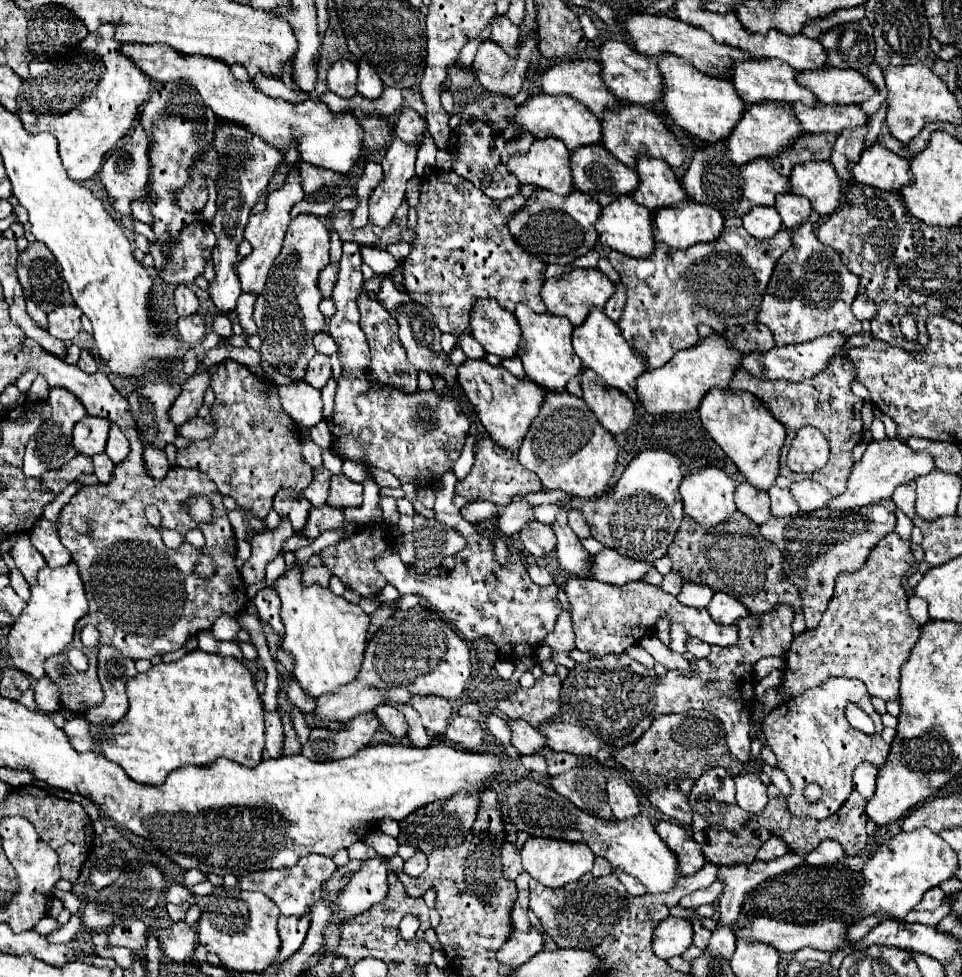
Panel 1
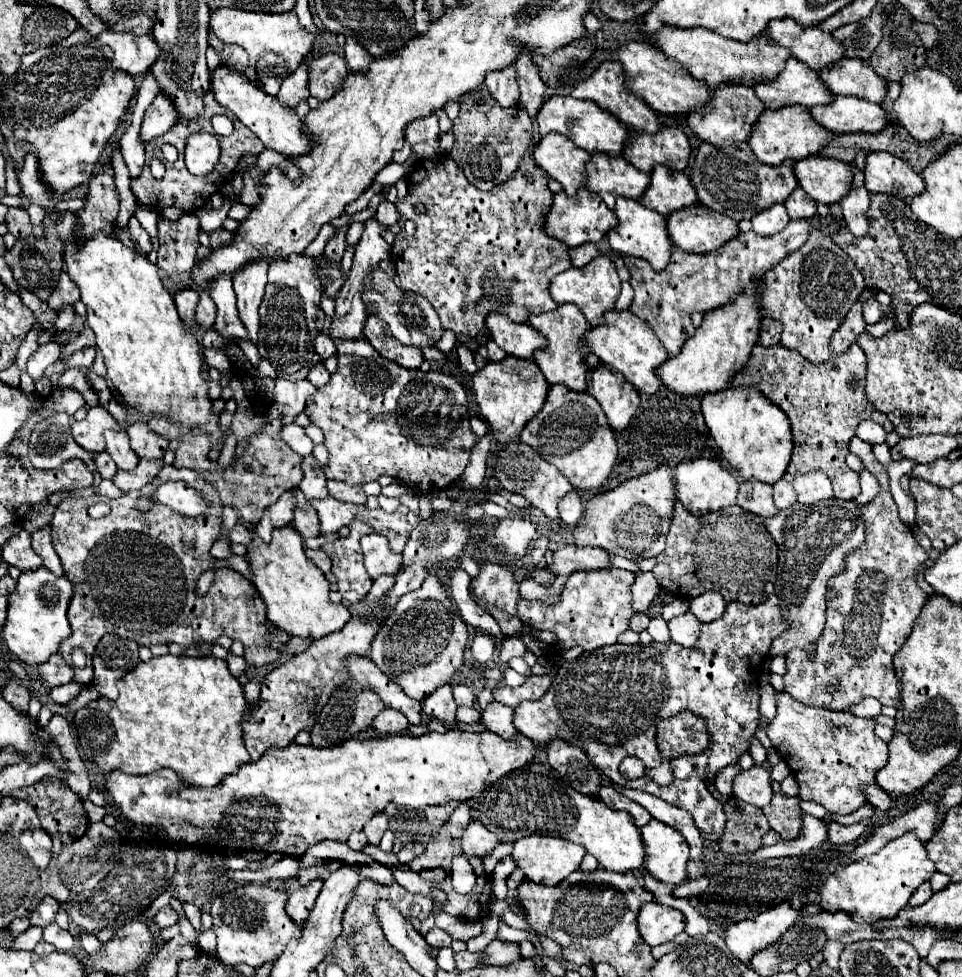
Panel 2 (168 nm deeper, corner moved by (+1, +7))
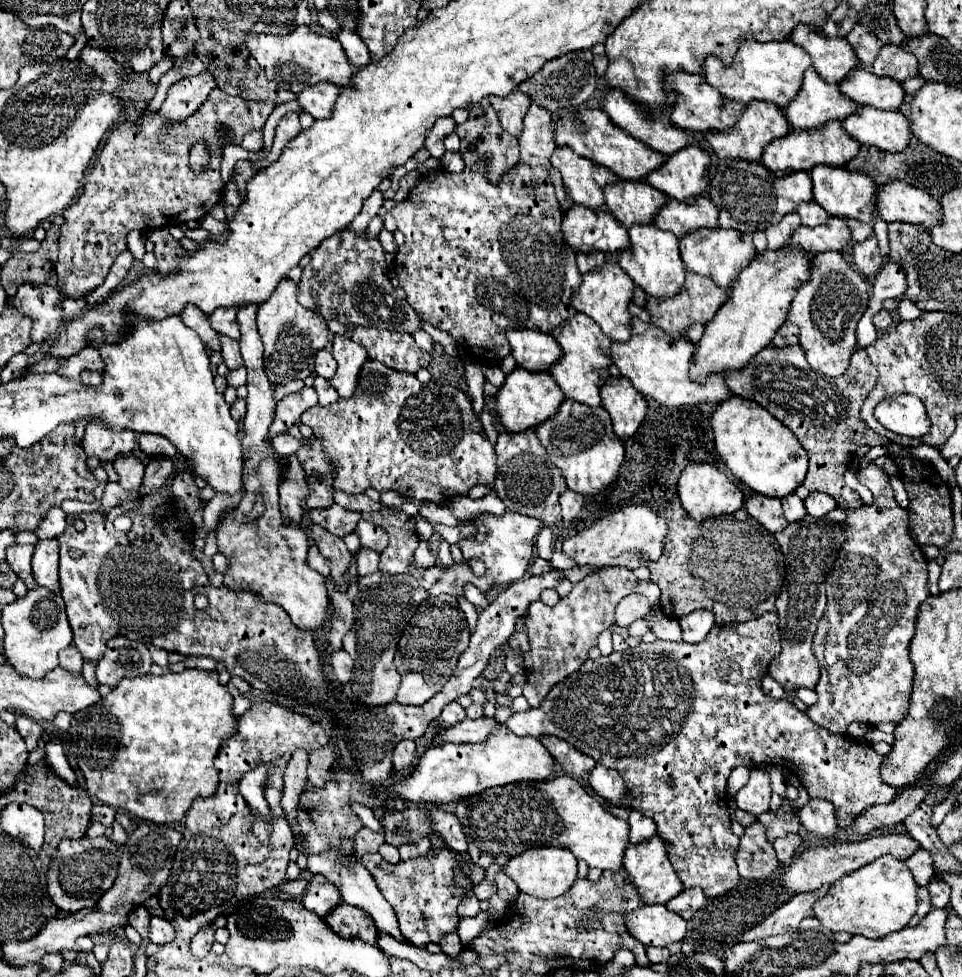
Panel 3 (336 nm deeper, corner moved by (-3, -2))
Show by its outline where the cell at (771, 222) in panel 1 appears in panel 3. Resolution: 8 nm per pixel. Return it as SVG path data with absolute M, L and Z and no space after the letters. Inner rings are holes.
M788 214L788 216L784 216L782 222L778 222L776 226L770 226L770 228L766 230L768 248L770 248L770 250L784 248L784 246L790 242L794 230L796 230L800 224L802 224L802 222L800 222L800 216L798 216L798 214Z

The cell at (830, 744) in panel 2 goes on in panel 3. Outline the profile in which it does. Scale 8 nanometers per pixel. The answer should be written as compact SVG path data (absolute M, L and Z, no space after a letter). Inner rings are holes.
M767 612L764 616L756 618L756 620L742 622L742 624L732 624L732 626L722 626L722 628L714 626L708 632L708 636L702 642L696 642L696 644L688 644L688 642L664 642L664 640L654 640L650 644L640 642L638 648L630 648L630 650L626 650L622 654L620 652L612 652L610 656L602 656L598 660L588 660L578 672L574 672L572 676L568 676L560 684L556 684L552 688L552 692L548 692L548 696L544 698L544 704L540 704L540 708L528 708L526 712L512 714L506 720L506 726L516 736L534 736L534 738L540 738L544 734L554 734L554 736L570 742L580 752L590 754L598 764L604 764L606 768L618 770L618 774L622 776L622 780L626 784L628 794L632 796L630 808L642 812L644 816L650 816L656 822L658 834L668 844L670 862L672 862L674 870L678 872L678 878L684 884L684 888L700 886L708 898L724 896L726 892L730 892L740 882L740 876L738 876L738 870L736 870L736 850L738 850L740 838L730 830L728 793L726 789L728 774L730 774L732 768L736 768L736 766L746 766L746 768L752 768L752 766L778 766L778 768L782 768L782 770L786 770L790 774L796 774L812 798L826 798L826 800L830 800L834 804L834 808L836 808L836 820L838 820L840 828L850 826L850 822L860 812L864 812L868 806L888 804L888 802L892 802L896 798L896 788L884 784L884 780L880 778L880 764L882 764L884 756L880 756L868 742L866 744L864 742L858 744L858 740L852 740L848 736L830 734L828 730L820 728L818 724L812 724L810 718L804 712L800 712L794 704L790 704L790 702L774 702L774 698L768 698L762 692L760 678L766 674L768 664L778 654L780 654L780 631L778 614L776 612Z

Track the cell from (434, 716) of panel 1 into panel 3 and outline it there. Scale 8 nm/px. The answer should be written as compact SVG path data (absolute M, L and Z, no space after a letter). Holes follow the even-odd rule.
M450 702L448 706L444 706L440 718L442 718L448 726L452 726L452 724L456 724L456 722L462 722L462 720L466 718L466 712L464 712L464 708L460 708L458 702Z

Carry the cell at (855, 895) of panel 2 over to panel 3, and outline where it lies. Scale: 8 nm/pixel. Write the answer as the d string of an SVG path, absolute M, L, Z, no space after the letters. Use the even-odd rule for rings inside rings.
M880 856L868 866L840 878L828 894L814 904L814 916L830 932L850 932L866 938L884 938L890 932L902 930L916 914L918 886L912 880L912 872L902 860L892 856Z

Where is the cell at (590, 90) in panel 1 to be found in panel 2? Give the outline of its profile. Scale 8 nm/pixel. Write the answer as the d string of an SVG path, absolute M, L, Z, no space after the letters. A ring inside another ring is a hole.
M604 61L598 65L598 69L584 81L576 83L572 93L572 97L576 99L590 99L596 105L600 105L604 111L612 113L618 121L622 121L626 127L632 127L636 131L644 131L644 133L654 133L658 131L658 115L656 111L652 111L642 99L638 99L632 93L626 93L624 87L624 73L622 73L622 65L618 61Z

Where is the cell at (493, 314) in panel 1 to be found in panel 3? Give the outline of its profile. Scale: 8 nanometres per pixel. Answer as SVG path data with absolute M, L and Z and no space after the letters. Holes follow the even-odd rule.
M508 330L506 338L520 368L544 372L556 360L560 360L560 348L556 348L556 340L552 340L552 334L540 330Z

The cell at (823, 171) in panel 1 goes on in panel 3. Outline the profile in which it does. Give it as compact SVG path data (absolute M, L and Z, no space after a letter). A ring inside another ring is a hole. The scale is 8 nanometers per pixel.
M816 166L810 172L814 180L814 200L832 216L856 218L860 222L874 222L876 218L876 194L878 186L870 176L848 172L846 168L832 168L832 166Z

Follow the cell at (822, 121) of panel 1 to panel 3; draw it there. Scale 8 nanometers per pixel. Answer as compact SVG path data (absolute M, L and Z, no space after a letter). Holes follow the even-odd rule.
M862 106L860 116L848 116L842 120L842 126L860 144L876 146L886 152L902 152L912 138L910 120L898 110Z

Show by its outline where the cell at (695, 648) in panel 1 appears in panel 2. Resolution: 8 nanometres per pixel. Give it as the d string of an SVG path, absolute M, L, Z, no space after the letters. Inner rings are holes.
M690 611L680 617L674 617L668 623L670 633L672 633L672 641L680 643L682 647L694 647L698 641L698 635L700 635L700 625L702 623Z

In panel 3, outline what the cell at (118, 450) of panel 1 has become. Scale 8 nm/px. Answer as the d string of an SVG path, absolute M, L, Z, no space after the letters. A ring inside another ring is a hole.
M118 456L114 460L114 468L120 476L118 484L126 490L138 490L144 478L144 464L136 456Z

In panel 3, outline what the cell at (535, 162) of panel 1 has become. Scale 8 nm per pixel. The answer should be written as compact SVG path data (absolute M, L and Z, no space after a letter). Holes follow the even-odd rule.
M558 146L550 162L554 168L560 170L572 200L592 210L604 206L604 186L618 180L618 176L612 174L608 168L584 156L578 156L566 146Z

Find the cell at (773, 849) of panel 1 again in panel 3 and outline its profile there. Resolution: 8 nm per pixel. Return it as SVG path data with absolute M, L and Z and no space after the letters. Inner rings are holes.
M786 834L786 836L778 838L774 842L774 850L778 854L780 864L788 864L800 846L802 846L802 838L798 834Z

